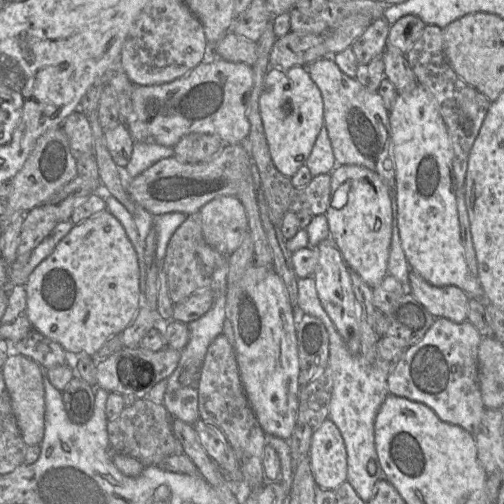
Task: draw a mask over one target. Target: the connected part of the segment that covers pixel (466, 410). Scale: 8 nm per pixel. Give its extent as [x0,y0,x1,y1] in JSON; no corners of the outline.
[387,318,487,436]

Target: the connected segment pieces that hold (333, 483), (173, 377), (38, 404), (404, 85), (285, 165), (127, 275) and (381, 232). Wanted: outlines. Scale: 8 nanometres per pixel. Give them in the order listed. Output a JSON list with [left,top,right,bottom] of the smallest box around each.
[[310,420,347,490],[163,365,200,424],[1,354,45,445],[382,46,419,94],[259,66,324,179],[25,210,139,355],[326,160,392,289]]

